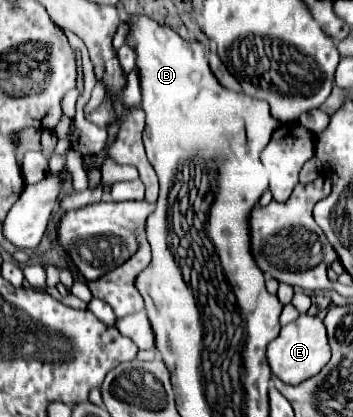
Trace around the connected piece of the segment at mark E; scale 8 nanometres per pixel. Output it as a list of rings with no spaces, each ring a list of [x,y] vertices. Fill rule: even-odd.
[[[303,314],[295,322],[281,328],[281,334],[267,346],[267,360],[271,372],[287,384],[299,384],[311,376],[315,376],[331,358],[331,348],[327,344],[325,324],[317,316]]]

